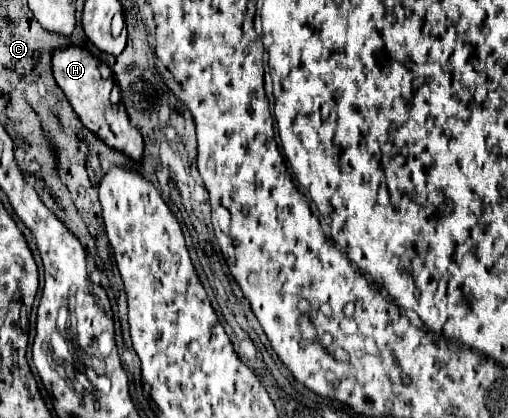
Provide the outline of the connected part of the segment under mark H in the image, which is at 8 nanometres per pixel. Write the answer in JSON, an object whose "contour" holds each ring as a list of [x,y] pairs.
{"contour":[[[63,46],[63,48],[57,48],[51,54],[51,68],[53,68],[55,82],[65,92],[67,100],[71,102],[71,106],[77,112],[77,116],[81,118],[81,122],[91,132],[95,132],[107,146],[111,146],[115,150],[121,150],[121,152],[129,154],[133,160],[141,162],[143,138],[137,132],[137,128],[131,126],[129,115],[123,102],[120,101],[117,105],[109,102],[109,94],[111,94],[113,82],[103,80],[99,70],[97,70],[97,66],[99,66],[99,60],[89,50],[85,50],[81,46],[67,46],[67,48]]]}

